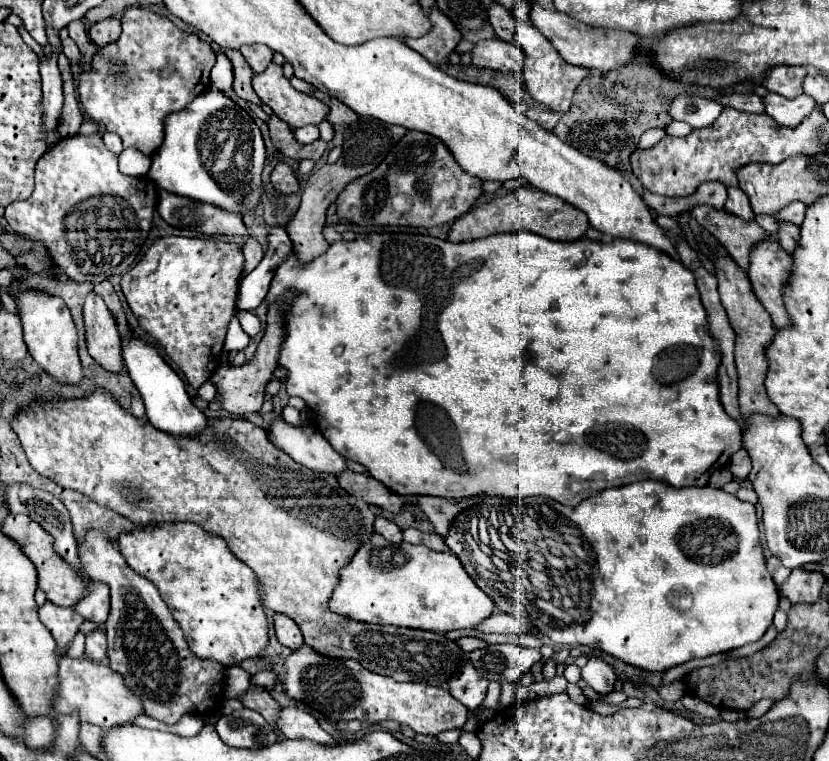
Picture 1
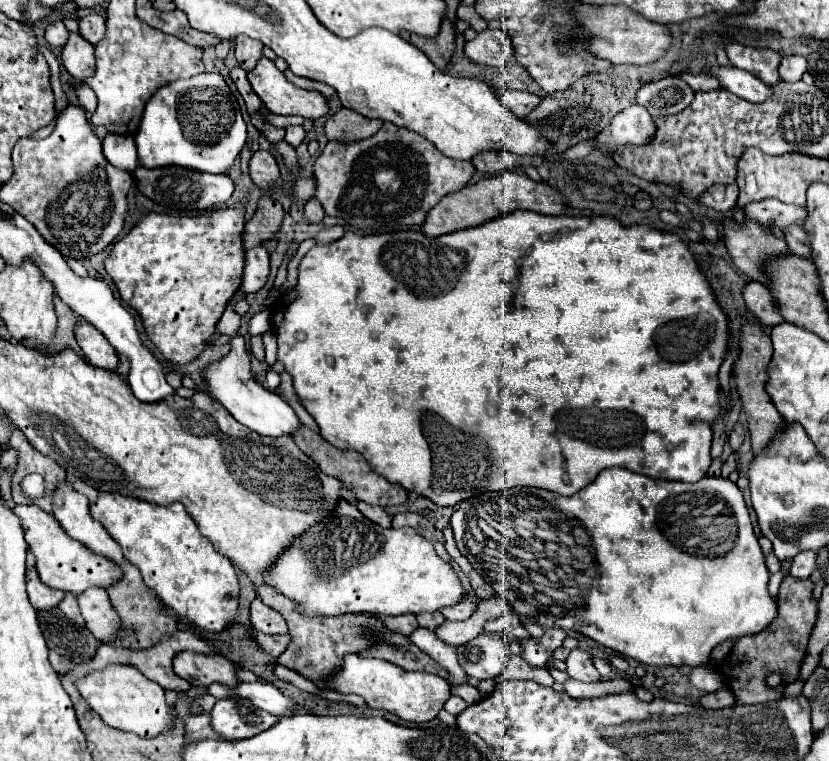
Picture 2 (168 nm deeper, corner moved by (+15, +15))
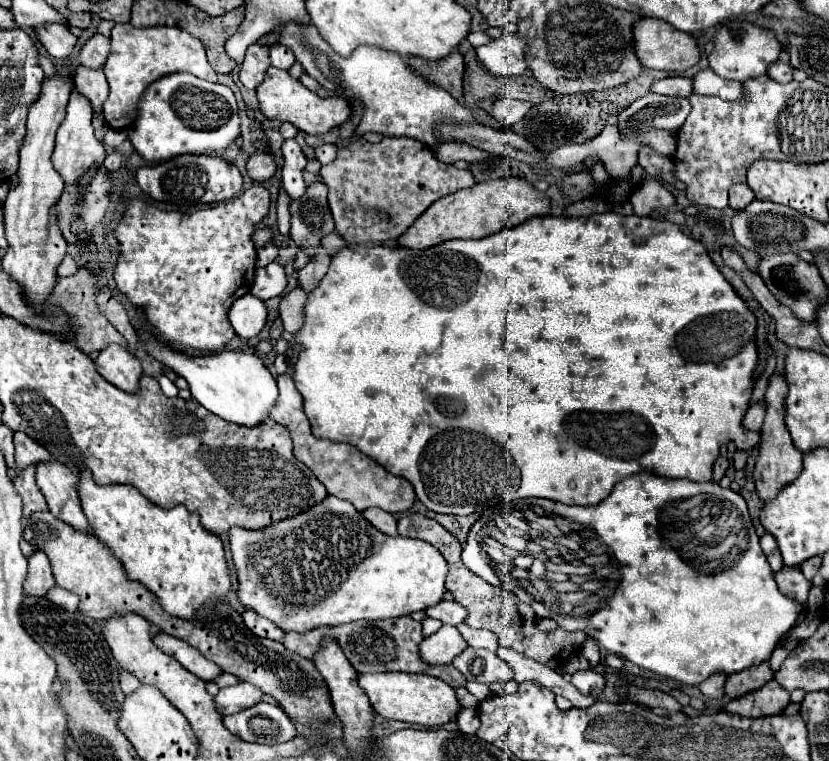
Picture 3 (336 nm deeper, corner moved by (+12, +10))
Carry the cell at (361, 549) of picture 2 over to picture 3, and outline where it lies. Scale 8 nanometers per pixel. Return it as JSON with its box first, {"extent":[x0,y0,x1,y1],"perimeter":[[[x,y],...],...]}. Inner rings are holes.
{"extent":[230,495,448,633],"perimeter":[[[328,495],[324,501],[320,501],[318,505],[288,517],[288,519],[280,519],[274,525],[262,527],[262,529],[244,529],[244,527],[232,527],[230,531],[230,551],[232,551],[232,561],[236,567],[236,575],[238,575],[238,601],[246,607],[256,611],[258,615],[270,619],[274,625],[278,625],[284,633],[306,633],[310,629],[316,627],[324,627],[324,625],[340,625],[340,623],[350,623],[350,621],[358,621],[358,619],[390,619],[390,617],[402,617],[402,615],[410,615],[412,611],[424,611],[426,607],[432,607],[436,603],[442,601],[442,595],[446,591],[444,581],[446,581],[446,573],[448,573],[448,563],[446,559],[440,555],[440,551],[420,539],[408,539],[408,537],[390,537],[384,535],[382,531],[378,531],[376,527],[372,527],[364,515],[360,511],[356,511],[352,507],[352,503],[342,501],[338,497]]]}

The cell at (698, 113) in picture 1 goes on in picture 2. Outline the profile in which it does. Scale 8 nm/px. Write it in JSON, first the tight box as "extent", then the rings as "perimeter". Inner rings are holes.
{"extent":[637,76,695,116],"perimeter":[[[667,76],[645,84],[637,92],[637,104],[645,106],[651,116],[677,114],[693,102],[695,90],[677,76]]]}

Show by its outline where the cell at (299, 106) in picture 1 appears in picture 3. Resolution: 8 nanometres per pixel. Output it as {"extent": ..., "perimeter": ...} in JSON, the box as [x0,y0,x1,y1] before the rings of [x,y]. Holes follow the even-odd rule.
{"extent":[256,67,352,135],"perimeter":[[[270,67],[264,79],[264,85],[260,85],[260,89],[256,89],[258,93],[258,105],[264,117],[268,119],[278,119],[278,121],[288,121],[292,125],[296,125],[300,131],[304,131],[306,135],[322,135],[328,133],[330,129],[346,123],[352,115],[350,103],[344,97],[332,97],[332,99],[322,99],[316,93],[308,91],[300,81],[292,79],[288,75],[288,71],[278,69],[278,67]]]}

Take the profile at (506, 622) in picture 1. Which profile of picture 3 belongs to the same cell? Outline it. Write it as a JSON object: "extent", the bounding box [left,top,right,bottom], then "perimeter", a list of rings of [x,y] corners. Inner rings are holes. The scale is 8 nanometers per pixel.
{"extent":[426,601,468,625],"perimeter":[[[440,601],[440,603],[432,605],[432,607],[428,607],[426,615],[434,617],[434,619],[438,619],[442,623],[448,623],[448,625],[458,625],[458,623],[462,623],[466,619],[468,613],[456,601]]]}

